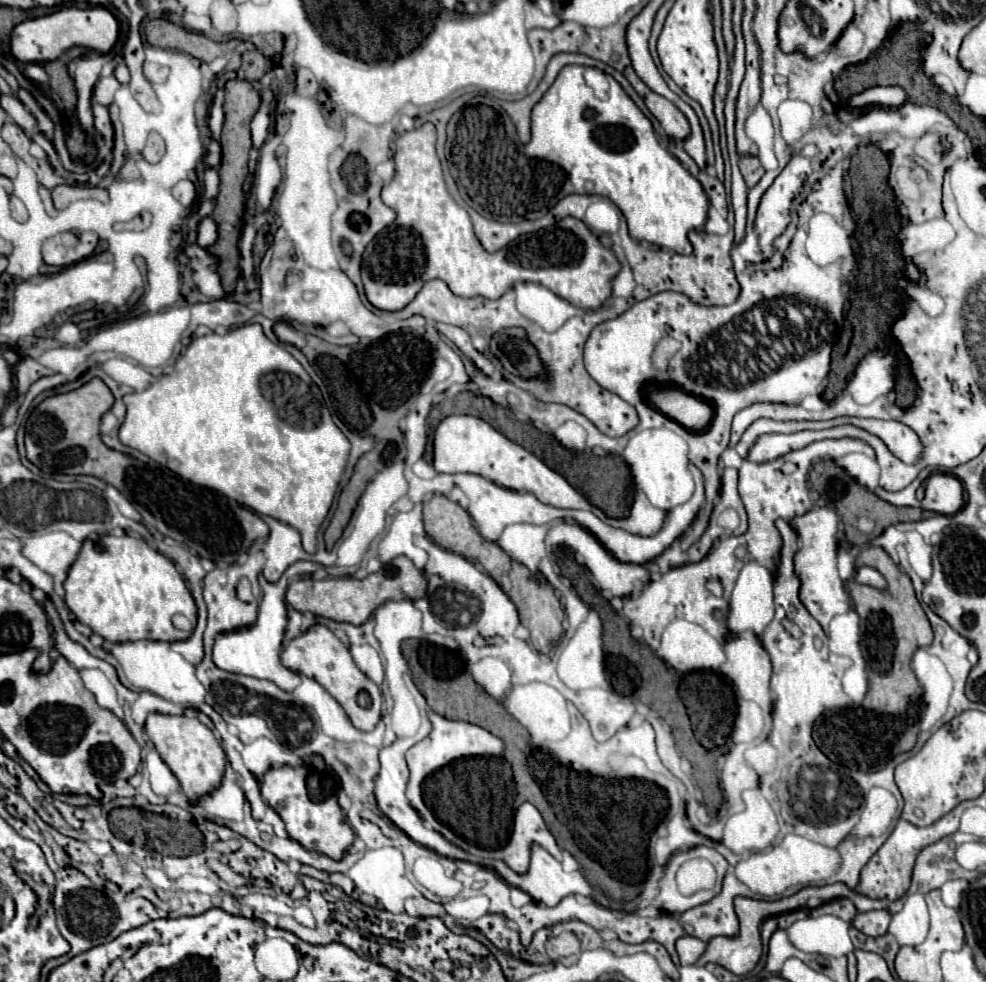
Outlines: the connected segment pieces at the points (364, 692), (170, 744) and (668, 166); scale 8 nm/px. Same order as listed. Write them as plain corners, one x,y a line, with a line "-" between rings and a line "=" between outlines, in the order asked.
314,624
304,634
290,640
290,644
280,654
280,660
286,668
314,678
318,684
322,684
338,700
338,704
344,708
344,712
358,730
370,732
378,724
382,700
380,688
364,672
356,668
350,650
326,626
=
150,714
146,718
146,734
154,742
156,750
160,752
162,760
168,764
168,768
178,778
182,790
186,796
196,802
200,796
210,794
222,780
224,766
226,766
226,754
214,736
214,732
204,726
198,718
188,716
164,716
164,714
=
564,66
558,74
558,78
554,80
554,84
550,86
550,90
544,94
542,102
538,102
538,106
534,106
532,110
532,140
524,146
518,136
516,136
516,128
514,128
514,122
510,120
510,116
498,106
498,102
494,102
494,98
490,100
490,96
476,96
468,102
468,106
460,108
452,120
448,122
448,140
446,140
446,158
452,156
450,164
456,166
458,170
458,182
464,190
464,200
468,206
472,206
474,210
478,210
478,214
482,214
484,218
490,218
490,220
498,220
498,222
520,222
520,220
536,220
536,218
542,218
548,210
552,210
562,198
566,198
566,194
600,194
600,196
606,196
610,198
624,214
626,222
628,222
628,230
630,230
630,236
634,240
646,240
650,244
656,244
656,246
664,246
664,248
670,248
678,254
692,254
692,244
688,240
688,232
690,230
702,230
704,222
706,222
706,212
708,212
708,198
700,186
700,182
674,158
670,156
658,142
656,138
656,132
652,128
652,122
642,114
642,110
632,102
632,98
622,90
622,86
618,86
618,82
614,82
612,76
608,76
608,82
610,82
610,90
608,90
608,98
606,100
600,100
594,96
592,88
586,86
584,82
584,66

